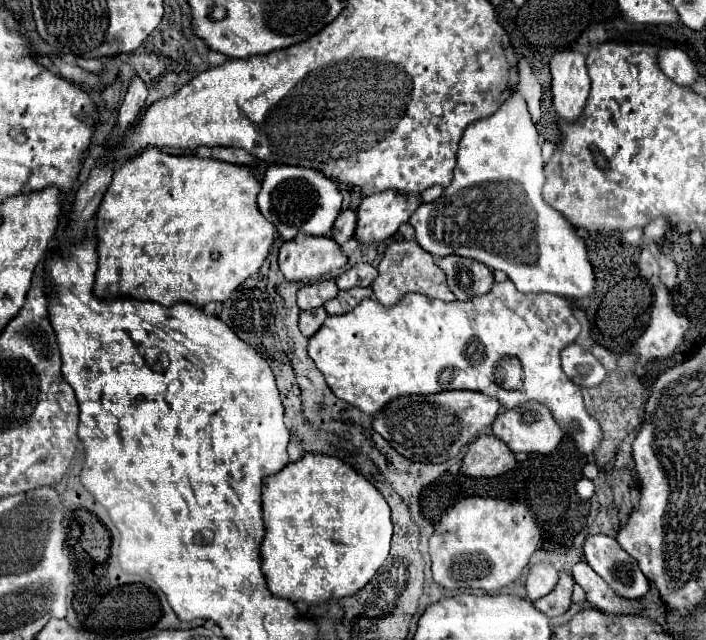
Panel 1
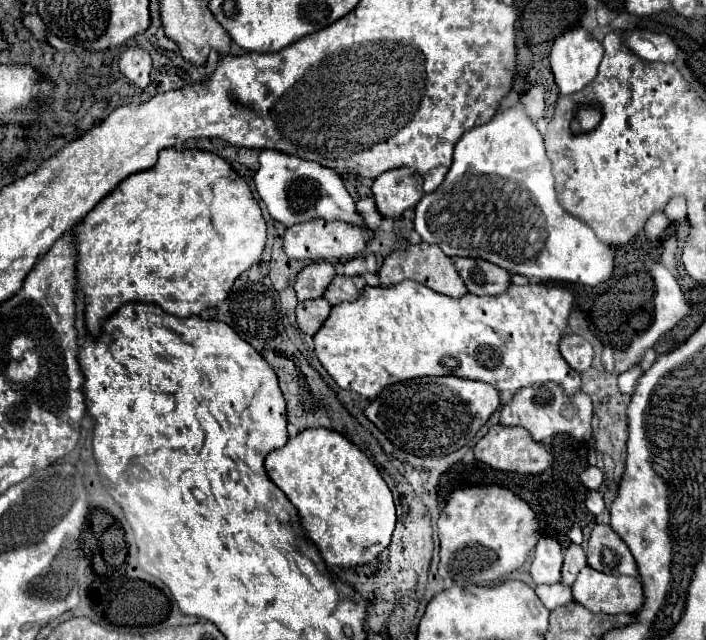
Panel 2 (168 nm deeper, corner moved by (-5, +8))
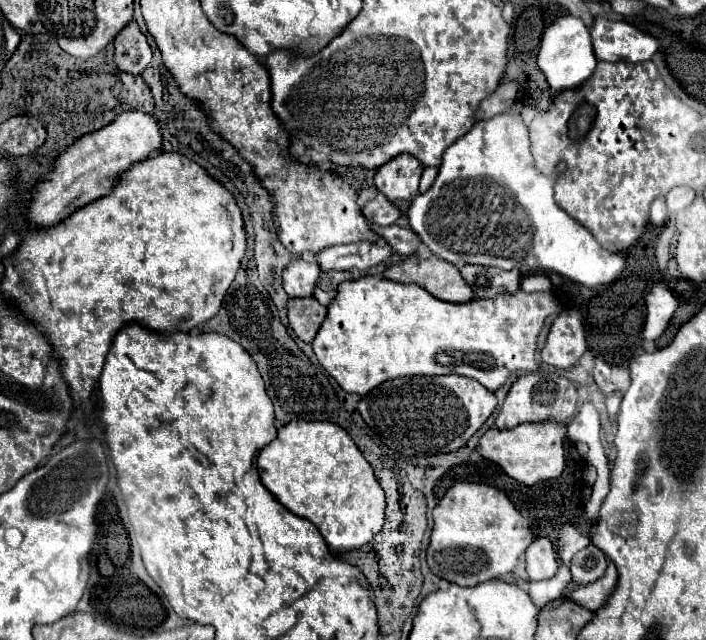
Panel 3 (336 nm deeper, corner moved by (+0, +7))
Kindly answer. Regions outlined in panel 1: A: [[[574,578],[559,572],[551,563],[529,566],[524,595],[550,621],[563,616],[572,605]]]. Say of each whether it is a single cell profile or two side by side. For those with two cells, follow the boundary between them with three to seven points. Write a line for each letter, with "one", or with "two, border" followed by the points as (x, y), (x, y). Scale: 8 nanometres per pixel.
A: two, border (559, 572), (558, 581), (554, 587), (543, 597), (532, 601)

